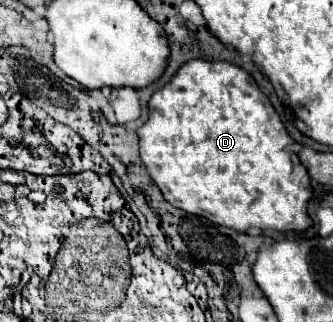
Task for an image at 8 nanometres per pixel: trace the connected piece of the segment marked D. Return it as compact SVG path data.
M191 59L181 65L173 79L149 99L149 119L137 129L137 135L149 177L173 207L235 231L247 231L249 227L305 231L311 225L307 215L307 201L311 197L309 175L291 151L293 139L267 95L239 65L205 59Z

